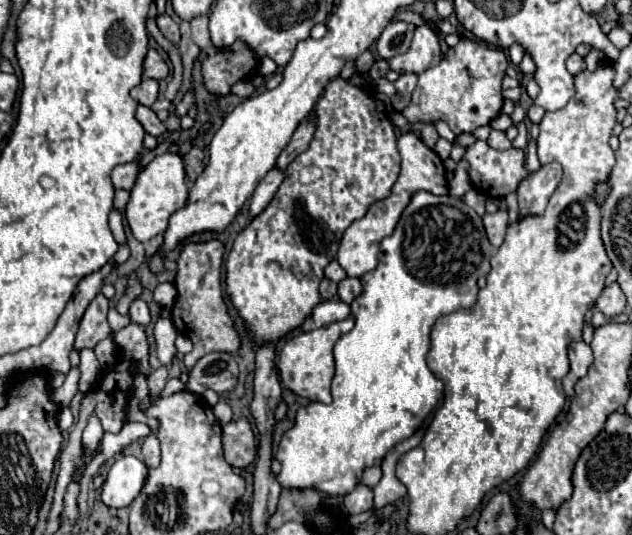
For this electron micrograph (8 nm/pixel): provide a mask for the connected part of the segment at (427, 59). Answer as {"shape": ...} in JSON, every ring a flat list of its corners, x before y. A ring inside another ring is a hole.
{"shape":[[426,25,416,27,412,45,406,53,396,55,388,61,390,69,406,75,406,73,424,73,426,69,434,67,440,63,440,45,438,45,438,37,436,33,432,33,432,29,428,29]]}

